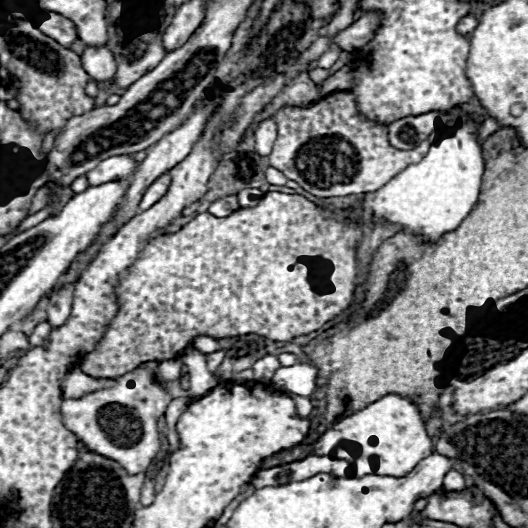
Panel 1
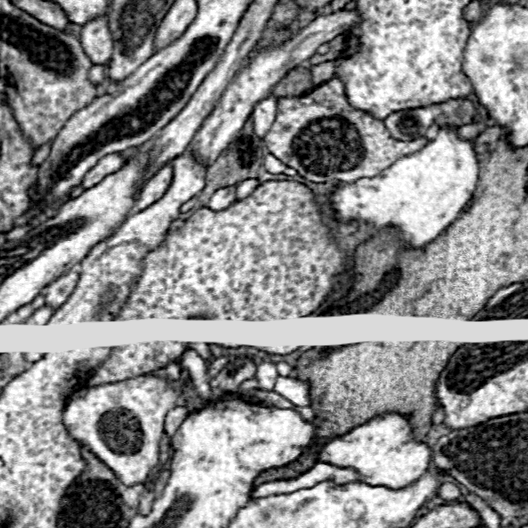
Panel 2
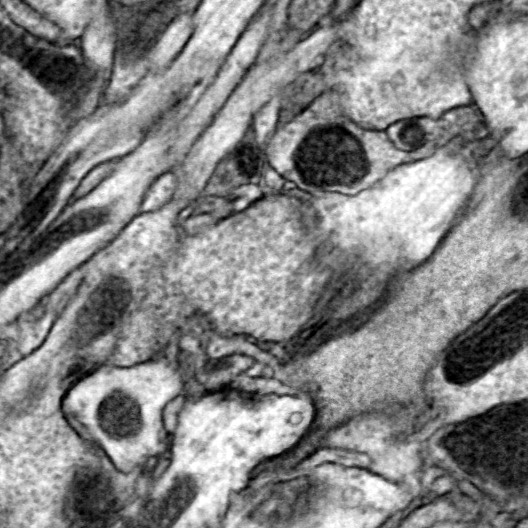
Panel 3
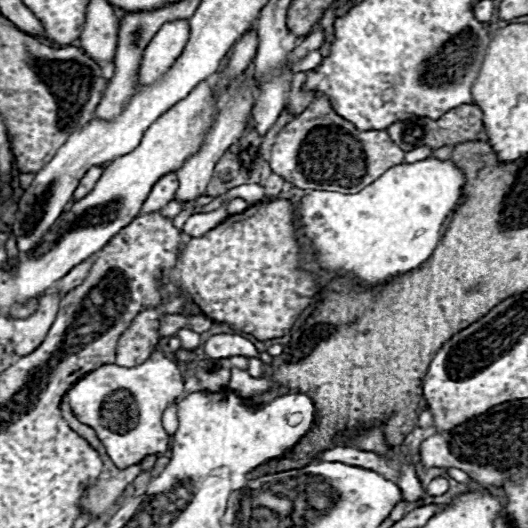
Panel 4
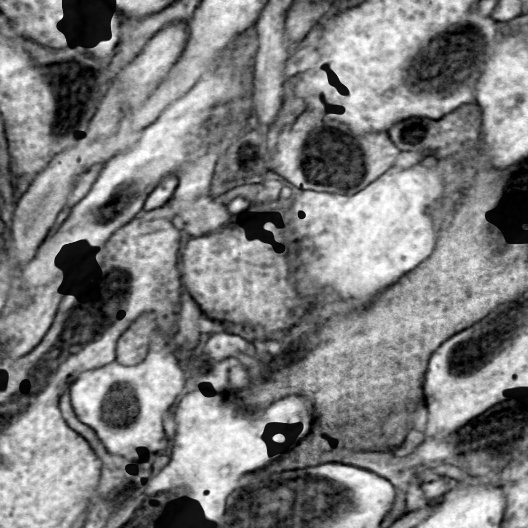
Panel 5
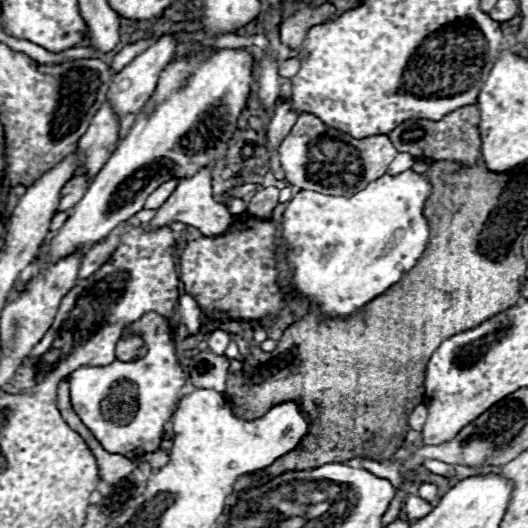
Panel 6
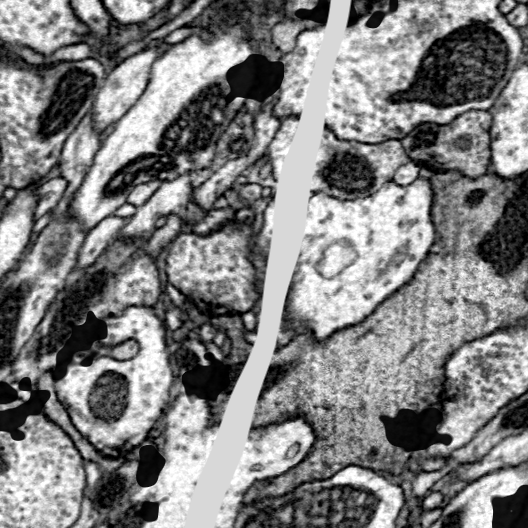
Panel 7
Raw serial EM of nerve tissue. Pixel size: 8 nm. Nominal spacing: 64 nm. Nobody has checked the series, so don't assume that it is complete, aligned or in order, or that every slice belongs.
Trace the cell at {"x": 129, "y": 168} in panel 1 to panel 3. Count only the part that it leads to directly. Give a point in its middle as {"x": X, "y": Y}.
{"x": 96, "y": 175}

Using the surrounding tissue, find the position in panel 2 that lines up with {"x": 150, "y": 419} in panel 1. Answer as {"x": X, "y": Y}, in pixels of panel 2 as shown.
{"x": 151, "y": 430}

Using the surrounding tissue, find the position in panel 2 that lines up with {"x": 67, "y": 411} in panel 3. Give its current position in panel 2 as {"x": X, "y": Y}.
{"x": 68, "y": 423}

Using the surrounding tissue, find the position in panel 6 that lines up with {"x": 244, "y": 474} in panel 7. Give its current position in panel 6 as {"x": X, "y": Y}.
{"x": 229, "y": 469}

